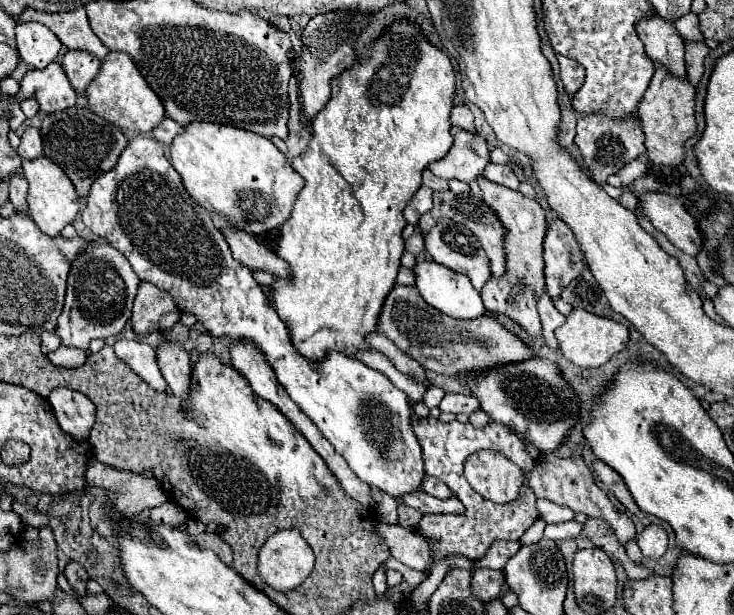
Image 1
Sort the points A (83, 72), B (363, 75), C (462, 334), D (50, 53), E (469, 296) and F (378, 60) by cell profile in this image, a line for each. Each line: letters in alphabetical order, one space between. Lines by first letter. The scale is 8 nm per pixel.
A
B F
C
D
E

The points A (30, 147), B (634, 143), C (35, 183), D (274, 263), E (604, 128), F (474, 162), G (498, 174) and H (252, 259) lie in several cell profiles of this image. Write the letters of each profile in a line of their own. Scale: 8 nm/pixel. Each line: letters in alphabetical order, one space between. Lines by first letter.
A
B E
C
D H
F
G

